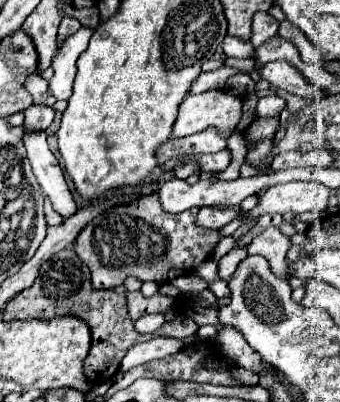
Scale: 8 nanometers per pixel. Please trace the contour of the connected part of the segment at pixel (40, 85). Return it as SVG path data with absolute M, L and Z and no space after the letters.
M34 73L34 75L30 75L30 77L26 79L26 89L28 89L28 93L32 95L32 99L34 99L36 105L52 107L52 105L56 103L56 99L48 93L48 81L42 79L38 73Z

